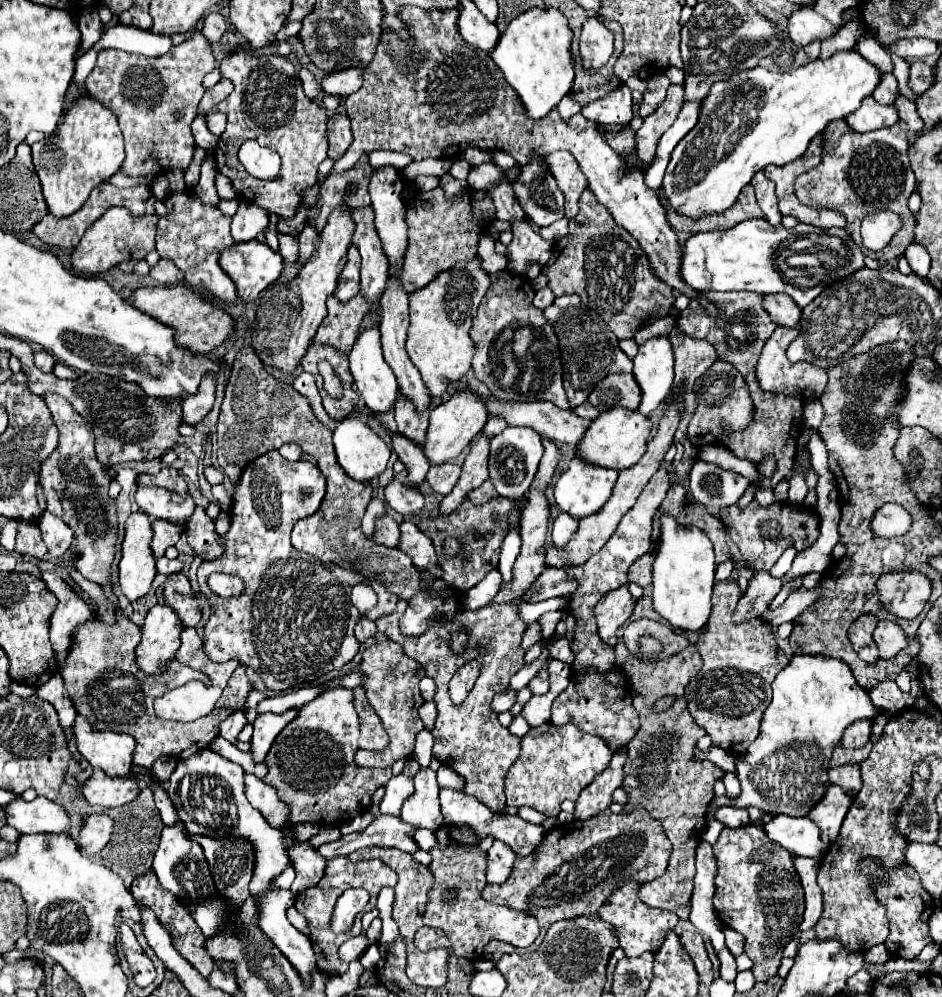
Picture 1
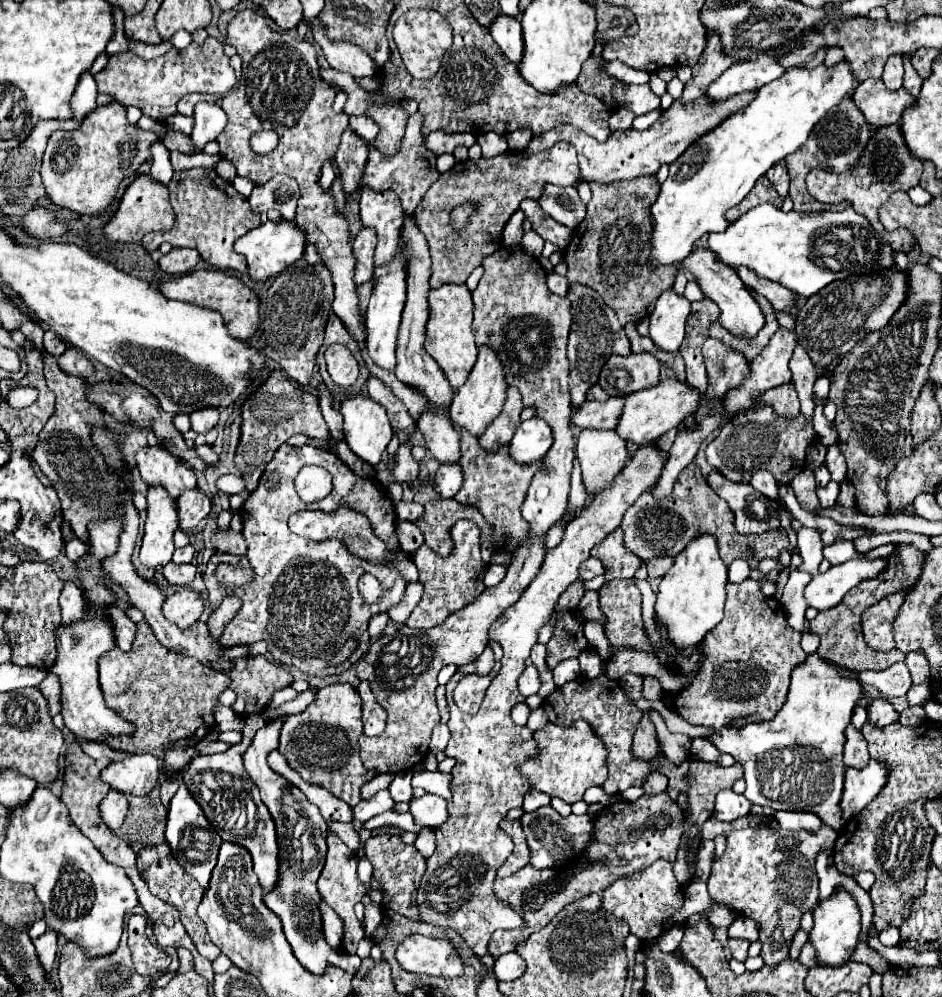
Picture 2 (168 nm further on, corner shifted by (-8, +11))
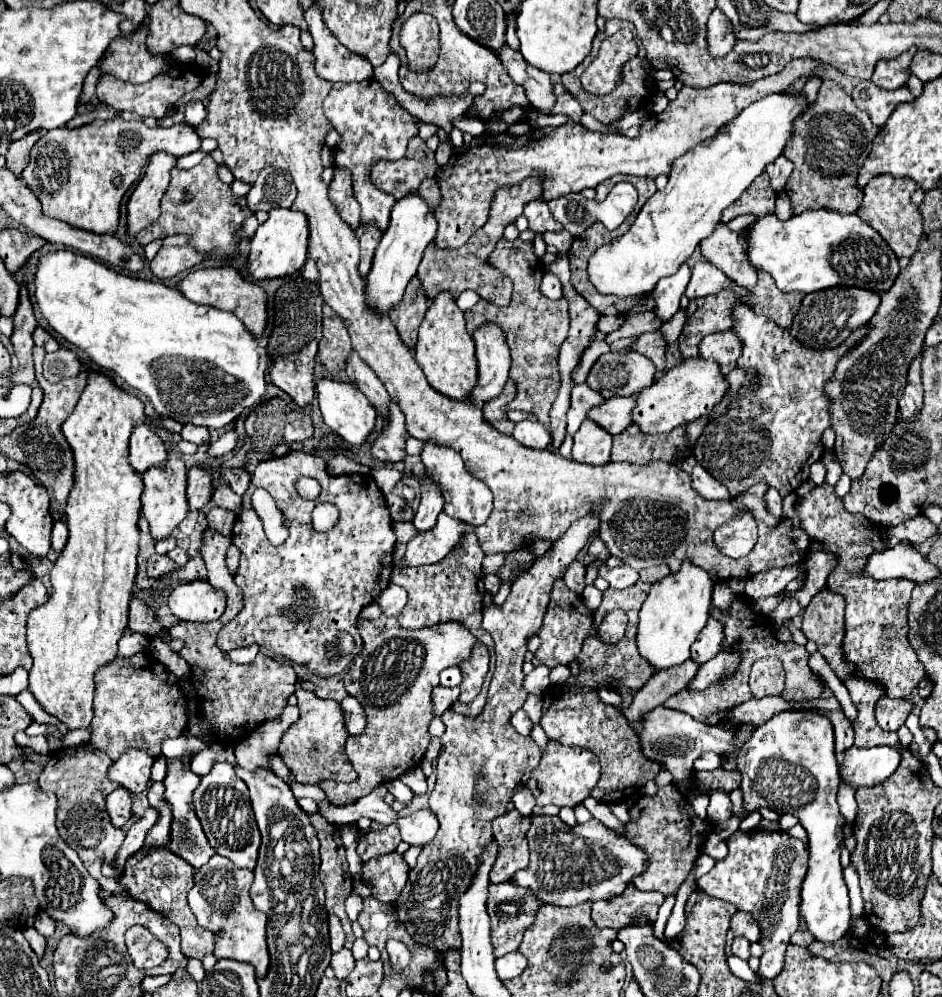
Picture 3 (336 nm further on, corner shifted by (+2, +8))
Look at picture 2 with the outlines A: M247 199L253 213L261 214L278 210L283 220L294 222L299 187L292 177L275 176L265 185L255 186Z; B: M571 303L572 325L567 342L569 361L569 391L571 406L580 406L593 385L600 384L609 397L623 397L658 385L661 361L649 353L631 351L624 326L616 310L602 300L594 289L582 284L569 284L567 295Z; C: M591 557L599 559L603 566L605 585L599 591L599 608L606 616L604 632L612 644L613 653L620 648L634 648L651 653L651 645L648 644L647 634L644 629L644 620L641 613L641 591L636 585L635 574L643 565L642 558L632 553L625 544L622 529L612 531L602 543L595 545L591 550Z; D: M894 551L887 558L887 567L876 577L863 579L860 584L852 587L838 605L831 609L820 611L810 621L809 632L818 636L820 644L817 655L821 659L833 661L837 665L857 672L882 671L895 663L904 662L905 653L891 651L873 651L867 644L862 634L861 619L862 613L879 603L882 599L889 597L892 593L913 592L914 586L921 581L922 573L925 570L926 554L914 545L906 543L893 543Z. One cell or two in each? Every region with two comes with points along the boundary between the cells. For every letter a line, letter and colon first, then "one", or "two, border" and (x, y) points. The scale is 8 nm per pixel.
A: one
B: two, border (632, 353), (627, 356), (613, 354), (601, 367), (597, 380), (598, 383)
C: two, border (634, 578), (618, 578), (605, 583)
D: one

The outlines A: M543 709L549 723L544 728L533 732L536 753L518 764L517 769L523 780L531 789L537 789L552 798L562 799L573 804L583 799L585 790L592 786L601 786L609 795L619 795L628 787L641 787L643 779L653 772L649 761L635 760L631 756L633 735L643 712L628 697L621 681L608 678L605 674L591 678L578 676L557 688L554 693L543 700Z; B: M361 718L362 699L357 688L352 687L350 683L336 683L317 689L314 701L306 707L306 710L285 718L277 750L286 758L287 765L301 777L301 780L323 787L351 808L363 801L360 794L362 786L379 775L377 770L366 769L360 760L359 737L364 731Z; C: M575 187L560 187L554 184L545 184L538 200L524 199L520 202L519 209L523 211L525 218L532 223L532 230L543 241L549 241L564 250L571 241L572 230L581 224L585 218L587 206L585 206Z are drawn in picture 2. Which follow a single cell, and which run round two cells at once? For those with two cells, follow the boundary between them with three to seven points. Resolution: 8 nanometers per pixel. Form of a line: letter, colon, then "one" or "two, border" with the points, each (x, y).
A: two, border (549, 722), (568, 725), (573, 720), (582, 719), (605, 744), (607, 774), (601, 786)
B: one
C: two, border (537, 200), (538, 207), (545, 214), (565, 224), (571, 230)

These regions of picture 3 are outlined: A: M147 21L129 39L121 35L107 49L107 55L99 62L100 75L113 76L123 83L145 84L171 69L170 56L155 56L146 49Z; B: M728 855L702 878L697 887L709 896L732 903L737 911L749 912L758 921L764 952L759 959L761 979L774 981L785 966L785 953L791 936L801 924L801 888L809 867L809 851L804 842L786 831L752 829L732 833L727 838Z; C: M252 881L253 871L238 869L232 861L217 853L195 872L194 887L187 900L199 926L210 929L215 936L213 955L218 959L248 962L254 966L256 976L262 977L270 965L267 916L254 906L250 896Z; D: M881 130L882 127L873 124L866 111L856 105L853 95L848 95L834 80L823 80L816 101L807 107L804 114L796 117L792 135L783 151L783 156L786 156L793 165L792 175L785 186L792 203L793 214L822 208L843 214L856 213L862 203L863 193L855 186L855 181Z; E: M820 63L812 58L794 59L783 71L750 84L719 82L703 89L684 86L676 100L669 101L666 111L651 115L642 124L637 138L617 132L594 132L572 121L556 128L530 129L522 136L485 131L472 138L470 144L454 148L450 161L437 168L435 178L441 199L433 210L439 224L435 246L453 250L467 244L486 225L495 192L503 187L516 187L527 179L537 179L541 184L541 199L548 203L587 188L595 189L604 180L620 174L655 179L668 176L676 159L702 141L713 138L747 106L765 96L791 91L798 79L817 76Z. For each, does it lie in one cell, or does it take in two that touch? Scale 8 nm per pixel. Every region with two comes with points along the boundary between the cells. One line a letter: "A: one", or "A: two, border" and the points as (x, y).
A: one
B: one
C: one
D: one
E: one

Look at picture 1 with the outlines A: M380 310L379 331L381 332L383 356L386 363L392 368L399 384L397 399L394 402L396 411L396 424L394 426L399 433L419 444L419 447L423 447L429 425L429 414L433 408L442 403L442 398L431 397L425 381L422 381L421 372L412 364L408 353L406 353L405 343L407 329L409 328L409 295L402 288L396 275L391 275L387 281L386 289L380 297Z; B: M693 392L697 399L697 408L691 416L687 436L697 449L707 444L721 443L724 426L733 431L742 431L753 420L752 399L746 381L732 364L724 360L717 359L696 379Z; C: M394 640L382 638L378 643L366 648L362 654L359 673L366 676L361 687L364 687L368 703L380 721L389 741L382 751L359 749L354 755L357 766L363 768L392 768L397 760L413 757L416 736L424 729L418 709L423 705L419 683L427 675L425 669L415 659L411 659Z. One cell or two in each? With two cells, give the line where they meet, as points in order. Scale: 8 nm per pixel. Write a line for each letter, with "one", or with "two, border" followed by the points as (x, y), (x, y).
A: two, border (400, 390), (420, 413), (428, 409), (432, 398)
B: one
C: one

